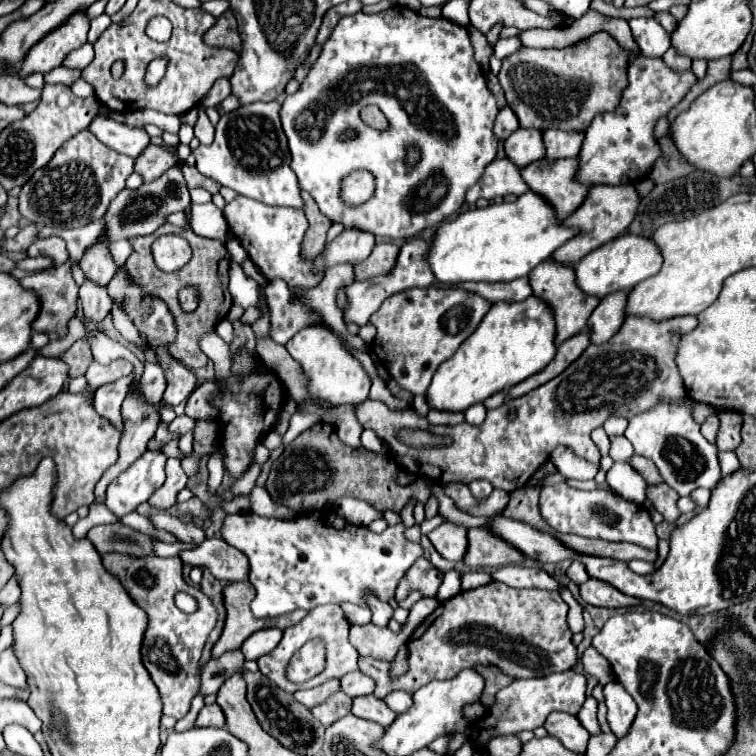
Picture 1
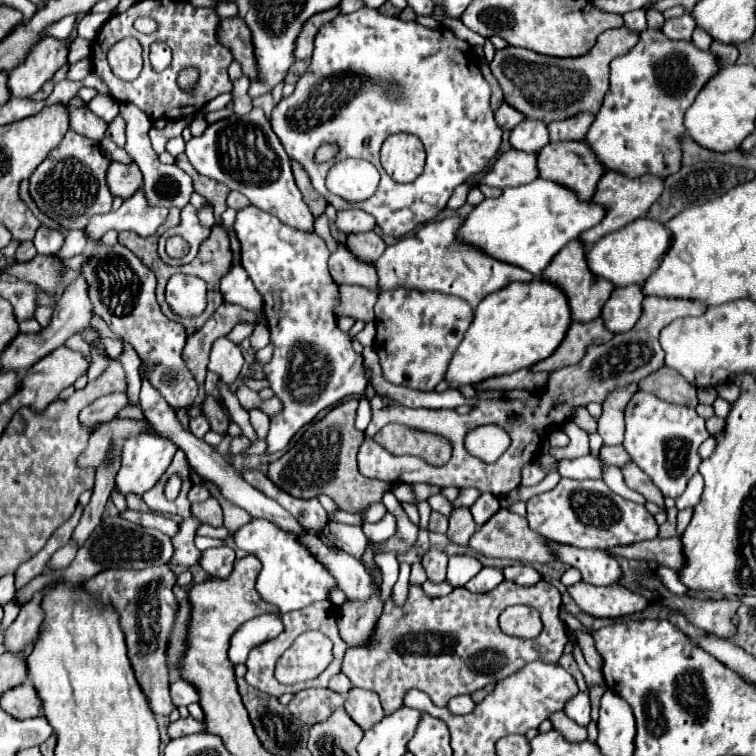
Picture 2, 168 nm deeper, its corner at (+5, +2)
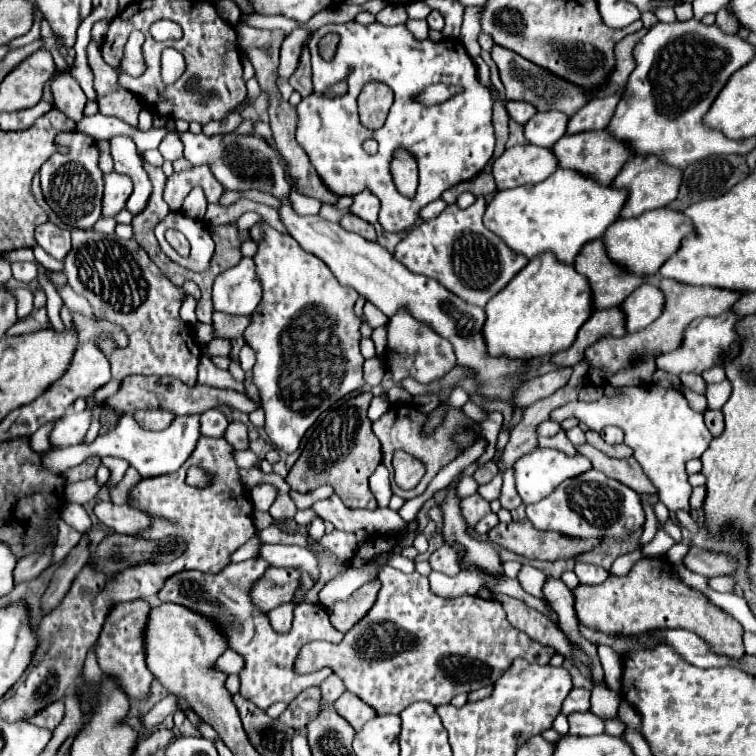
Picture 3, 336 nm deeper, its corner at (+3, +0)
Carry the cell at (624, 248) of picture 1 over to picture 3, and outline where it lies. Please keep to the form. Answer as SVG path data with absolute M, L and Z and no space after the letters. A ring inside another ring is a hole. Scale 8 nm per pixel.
M663 207L663 209L647 211L633 219L615 221L605 231L603 243L605 243L605 249L609 251L609 259L613 259L613 263L621 263L623 267L629 267L629 271L633 271L633 275L649 275L649 279L651 279L659 271L659 267L677 251L681 239L691 231L693 231L691 221L683 213Z

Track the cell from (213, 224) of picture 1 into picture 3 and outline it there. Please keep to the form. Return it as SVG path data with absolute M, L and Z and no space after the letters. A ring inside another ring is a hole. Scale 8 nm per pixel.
M171 211L157 227L155 227L155 235L157 241L161 245L161 251L175 263L193 269L193 271L205 271L211 255L213 255L213 239L209 235L209 229L205 227L203 221L193 221L189 217L185 217L181 211ZM167 229L177 229L181 231L189 243L191 243L191 255L189 257L179 257L175 253L171 253L171 245L165 239L165 231Z

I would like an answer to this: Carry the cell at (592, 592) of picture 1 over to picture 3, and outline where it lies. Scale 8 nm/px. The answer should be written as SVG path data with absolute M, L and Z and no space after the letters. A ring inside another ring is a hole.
M643 559L627 575L611 575L601 585L577 585L573 589L579 621L607 635L637 635L647 629L687 629L711 643L715 653L743 657L743 627L729 613L717 609L705 595L683 585L665 559Z

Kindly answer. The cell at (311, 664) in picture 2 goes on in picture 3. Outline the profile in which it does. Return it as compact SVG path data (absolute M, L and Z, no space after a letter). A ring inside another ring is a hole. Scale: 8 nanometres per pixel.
M383 567L379 581L383 587L373 609L353 627L353 631L345 633L341 643L307 643L301 647L293 665L297 673L313 673L323 667L331 667L333 673L343 679L347 691L359 695L379 715L399 715L399 711L409 707L413 701L427 701L435 707L451 703L451 699L459 693L471 693L485 685L493 685L517 657L527 659L529 663L547 665L555 655L553 647L533 643L525 633L509 627L499 601L487 601L477 595L441 599L429 591L427 577L419 575L417 571L405 575L393 567Z

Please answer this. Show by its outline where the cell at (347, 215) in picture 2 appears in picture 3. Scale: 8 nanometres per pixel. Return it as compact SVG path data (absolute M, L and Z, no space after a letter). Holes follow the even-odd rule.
M363 191L353 199L353 205L349 207L351 215L357 215L359 219L365 219L367 223L377 223L377 213L379 213L379 199L369 193Z

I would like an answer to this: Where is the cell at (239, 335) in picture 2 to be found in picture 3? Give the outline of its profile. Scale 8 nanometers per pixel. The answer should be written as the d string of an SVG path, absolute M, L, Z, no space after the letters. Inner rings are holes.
M213 339L207 347L207 355L211 355L211 357L213 355L229 357L229 353L231 353L231 341L229 339Z

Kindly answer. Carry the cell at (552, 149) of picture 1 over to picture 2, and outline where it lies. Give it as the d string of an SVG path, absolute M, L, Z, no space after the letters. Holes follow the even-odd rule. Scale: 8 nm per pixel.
M577 113L571 119L555 121L555 123L549 125L551 141L579 141L579 139L585 139L593 121L595 121L595 113Z

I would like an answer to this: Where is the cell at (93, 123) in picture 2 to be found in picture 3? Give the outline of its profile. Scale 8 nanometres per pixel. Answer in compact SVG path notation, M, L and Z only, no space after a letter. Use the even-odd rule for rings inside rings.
M71 75L55 77L51 81L51 91L55 97L55 107L59 111L63 111L65 115L69 115L69 119L79 123L85 117L83 109L85 109L87 97L85 97L83 89L79 87L79 83Z

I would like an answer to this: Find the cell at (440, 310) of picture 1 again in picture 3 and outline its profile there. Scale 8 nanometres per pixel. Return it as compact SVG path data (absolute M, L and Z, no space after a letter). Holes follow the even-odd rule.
M397 311L387 323L387 349L385 349L385 367L393 375L395 383L411 377L423 385L443 379L455 365L457 357L453 355L453 345L447 339L441 339L429 325L407 315L409 311Z

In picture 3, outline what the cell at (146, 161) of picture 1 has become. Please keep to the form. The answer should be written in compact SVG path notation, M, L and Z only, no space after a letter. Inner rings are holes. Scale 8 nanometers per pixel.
M107 173L105 177L105 195L103 195L103 217L113 217L121 209L125 209L125 203L129 195L133 193L133 181L127 175L121 173Z

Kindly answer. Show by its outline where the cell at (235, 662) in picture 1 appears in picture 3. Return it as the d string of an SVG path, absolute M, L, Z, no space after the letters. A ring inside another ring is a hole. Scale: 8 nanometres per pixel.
M167 695L163 701L159 701L159 703L143 717L143 723L145 723L145 727L155 727L155 725L159 725L167 715L173 715L173 713L177 713L177 711L185 711L181 699L175 697L175 695Z

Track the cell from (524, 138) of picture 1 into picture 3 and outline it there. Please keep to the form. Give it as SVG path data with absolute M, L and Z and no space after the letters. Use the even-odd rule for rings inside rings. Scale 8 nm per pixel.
M561 111L537 113L525 123L525 139L537 147L551 149L557 143L557 139L565 135L567 119L569 117Z

